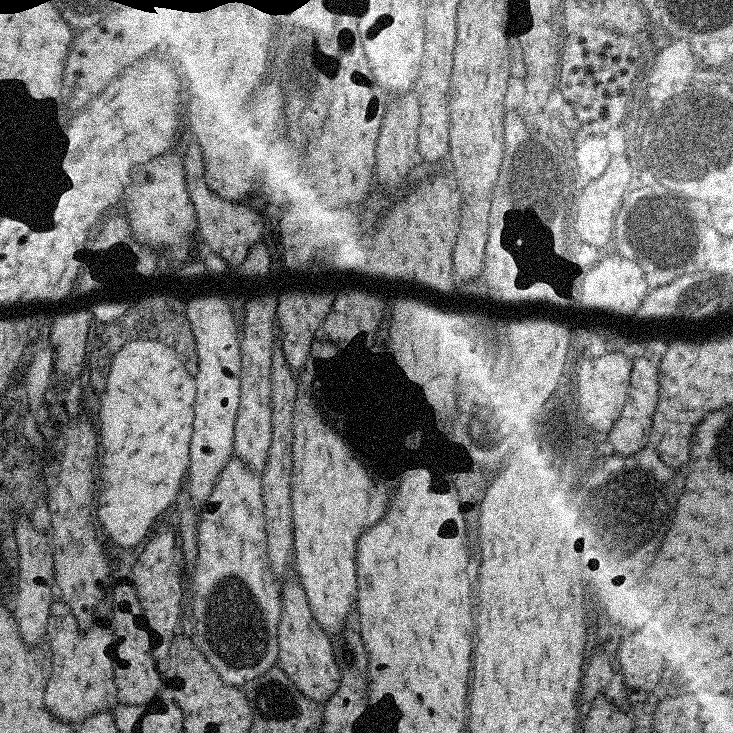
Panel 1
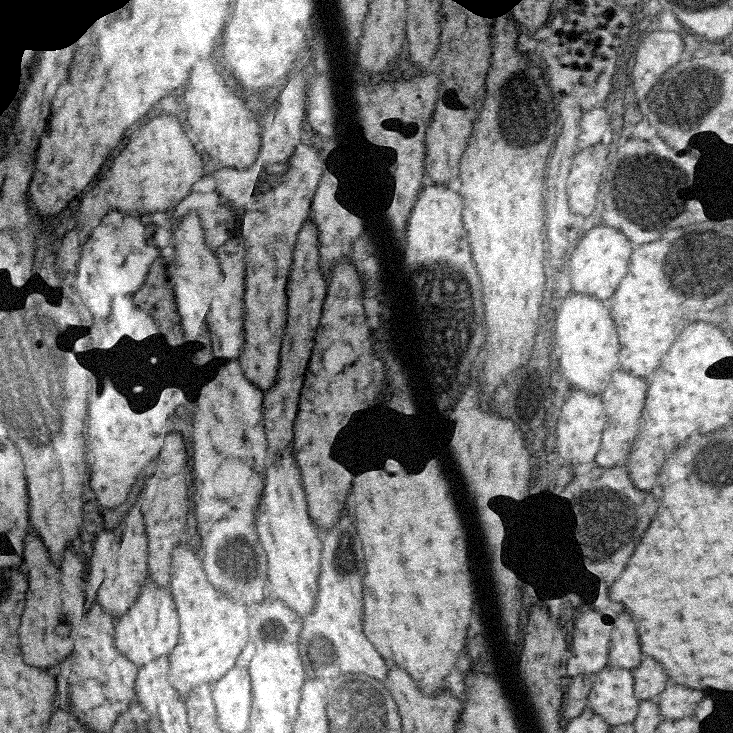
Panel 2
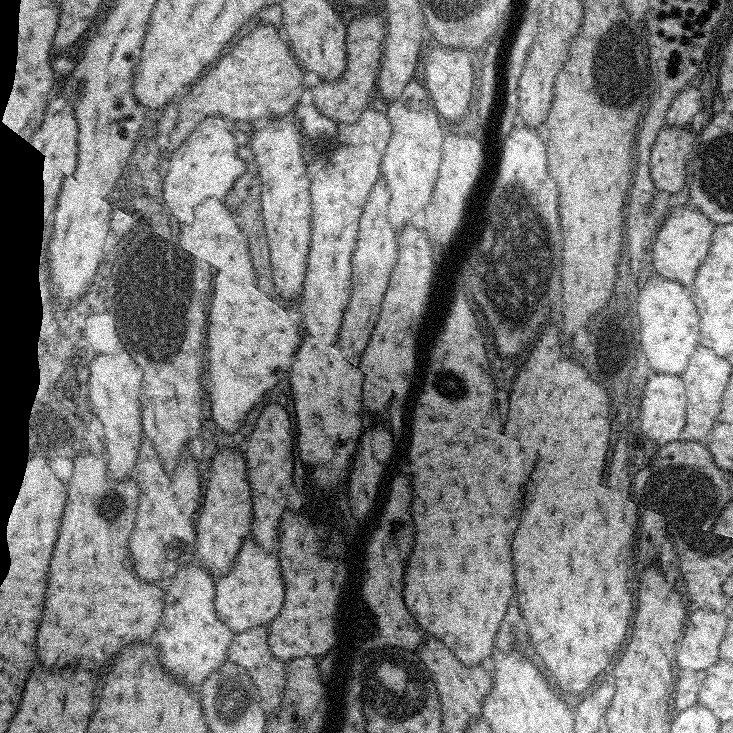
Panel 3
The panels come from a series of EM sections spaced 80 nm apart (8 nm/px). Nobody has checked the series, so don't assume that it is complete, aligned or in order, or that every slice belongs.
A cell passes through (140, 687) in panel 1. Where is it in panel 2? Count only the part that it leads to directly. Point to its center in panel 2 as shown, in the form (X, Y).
(125, 567)

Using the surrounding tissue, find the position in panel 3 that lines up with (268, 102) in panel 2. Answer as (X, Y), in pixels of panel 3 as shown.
(359, 33)

